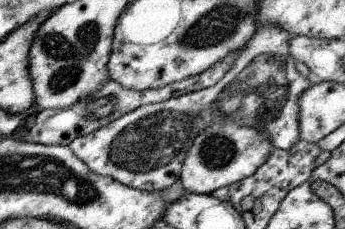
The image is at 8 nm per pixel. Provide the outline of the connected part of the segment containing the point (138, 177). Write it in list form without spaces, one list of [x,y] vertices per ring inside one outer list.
[[[270,23],[256,30],[240,54],[234,58],[228,72],[213,86],[177,95],[160,103],[142,105],[86,136],[74,138],[67,145],[68,149],[93,174],[112,178],[112,181],[136,190],[158,192],[179,180],[182,162],[192,140],[200,130],[208,128],[208,124],[220,122],[220,117],[234,119],[238,126],[252,126],[254,130],[264,130],[270,138],[270,144],[276,149],[292,148],[300,140],[296,100],[304,90],[308,90],[312,80],[296,71],[293,59],[288,56],[288,46],[285,44],[289,36],[287,32],[277,31],[279,29],[276,28],[276,24]]]

